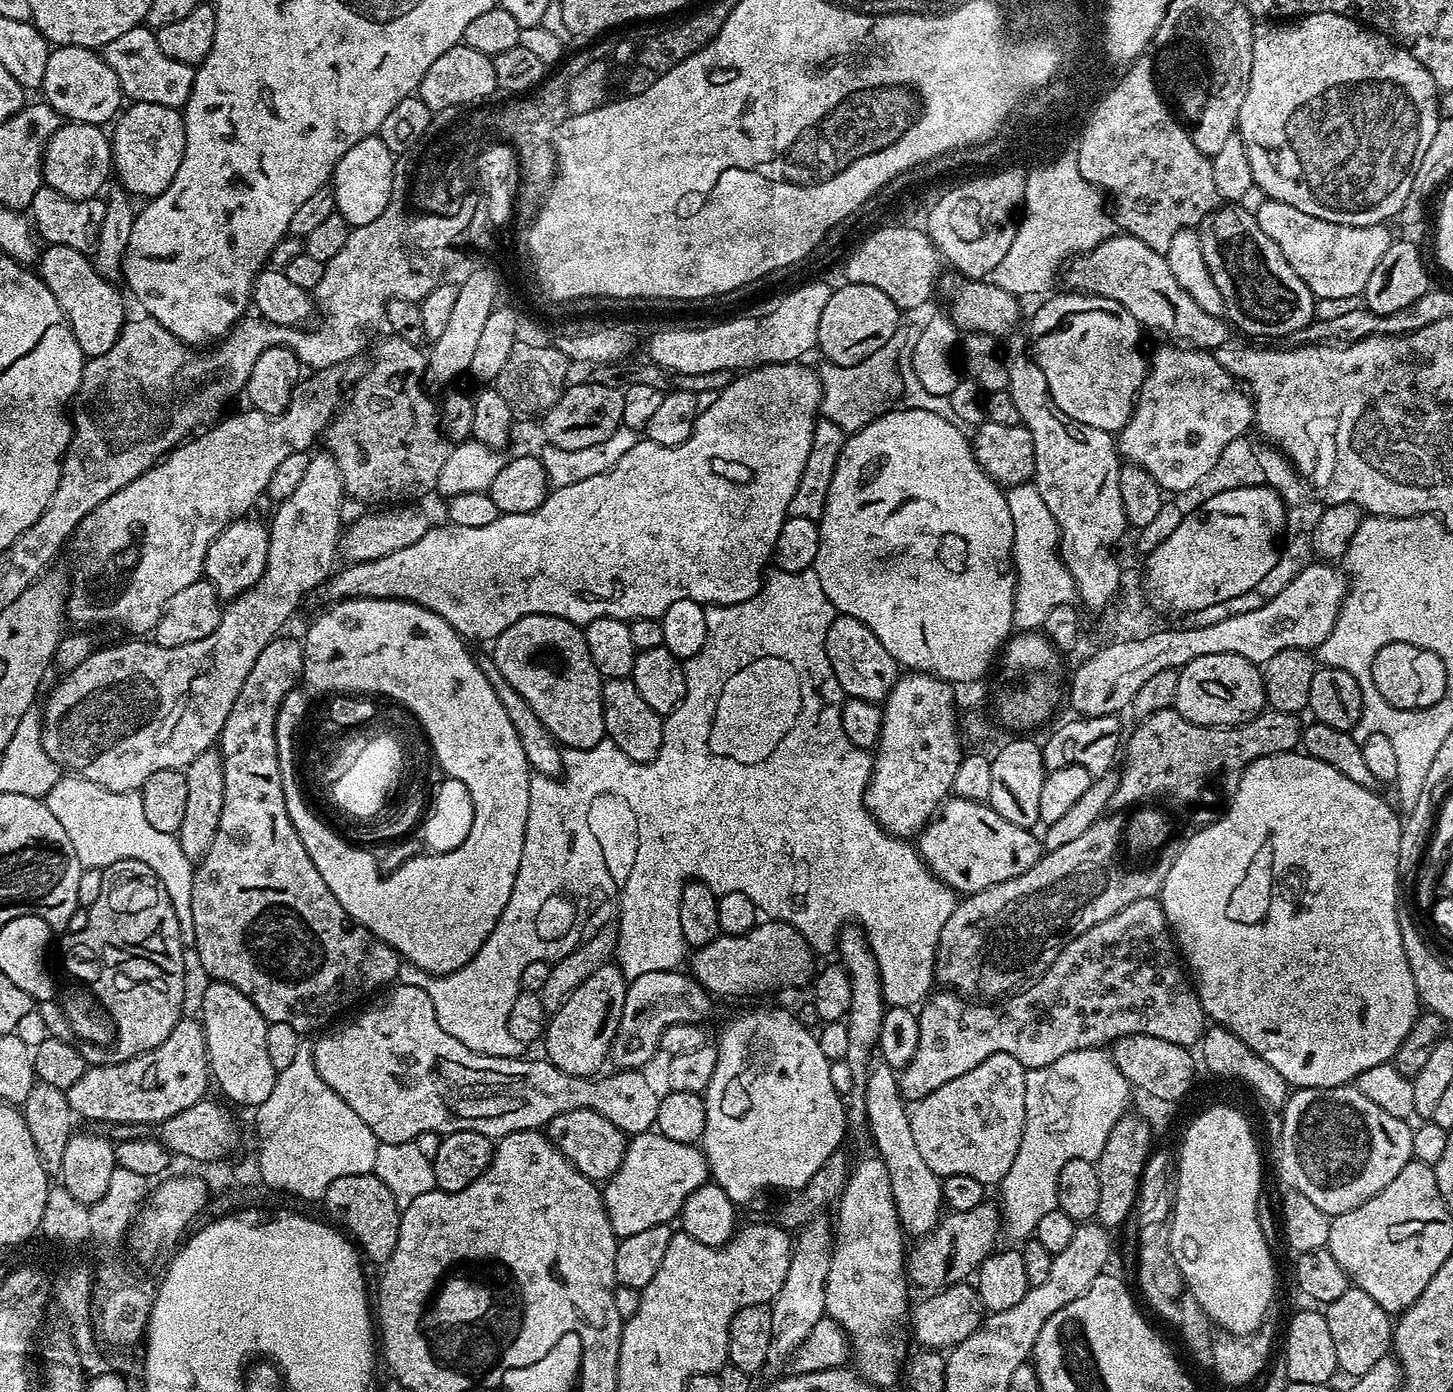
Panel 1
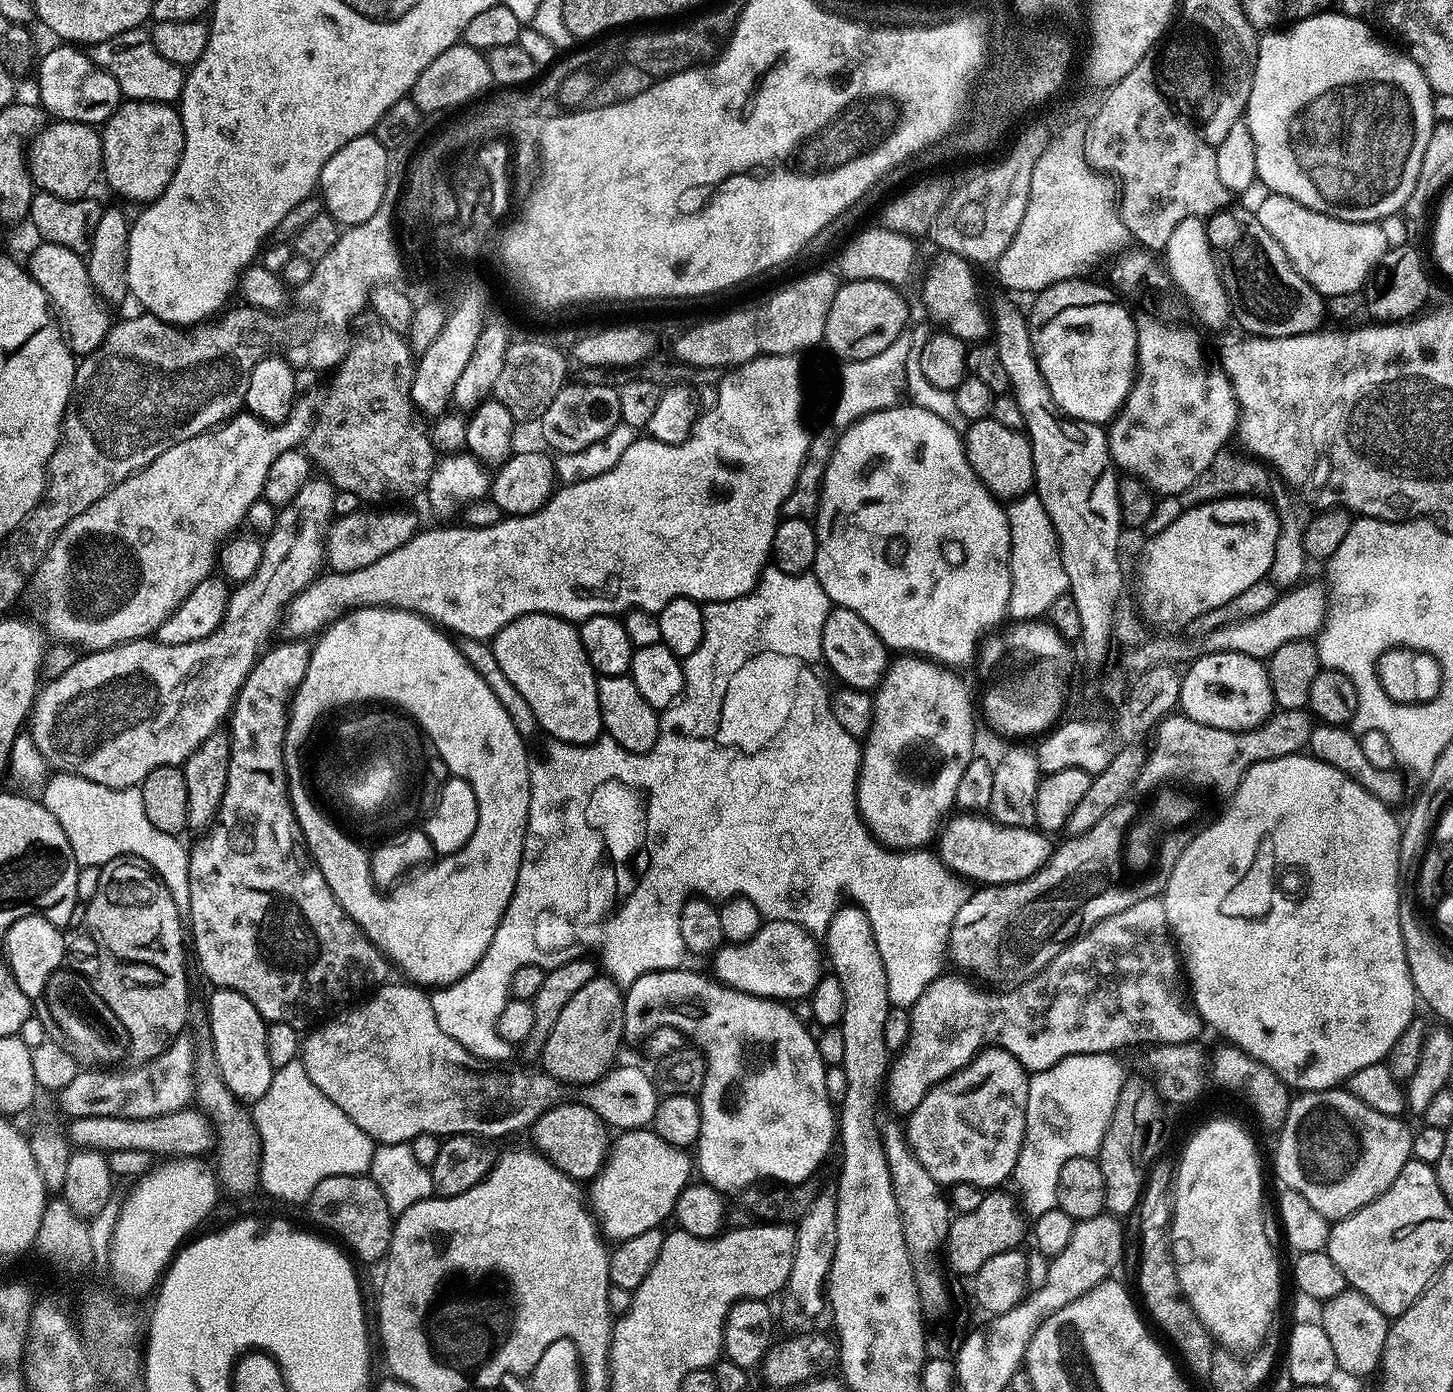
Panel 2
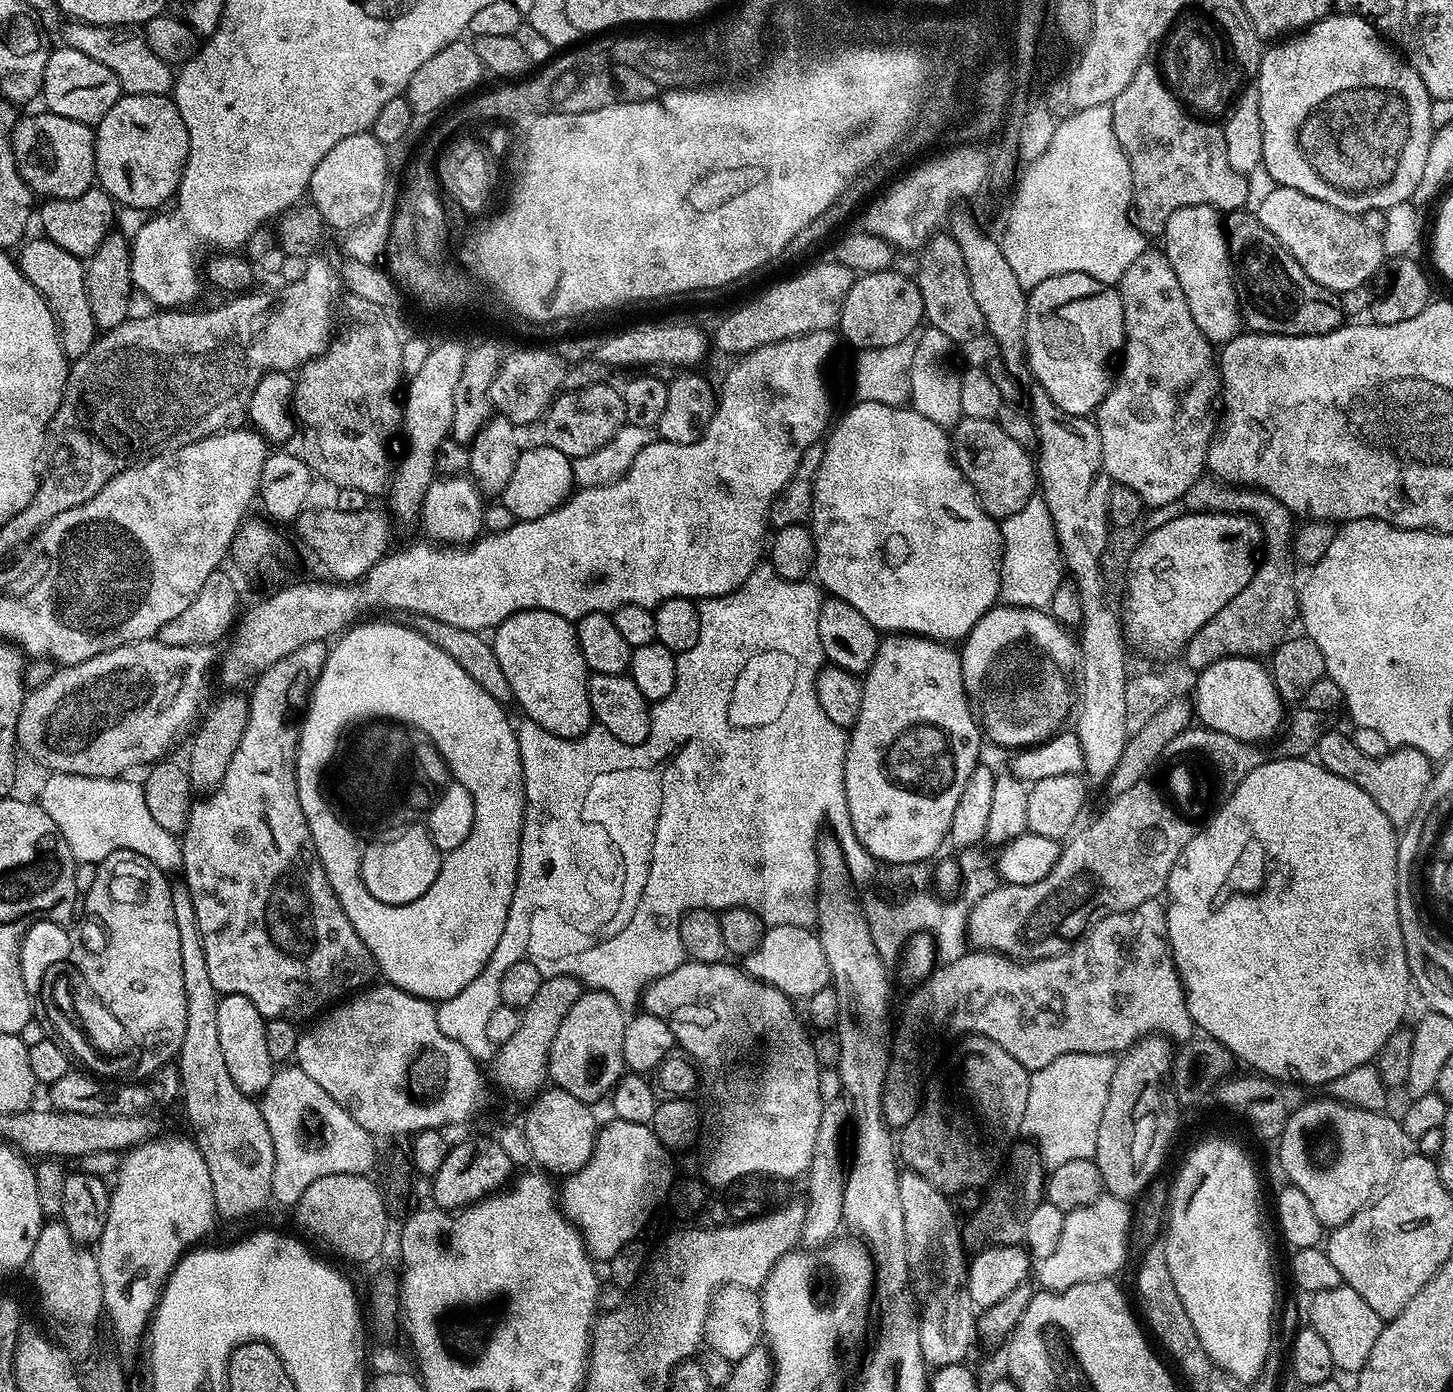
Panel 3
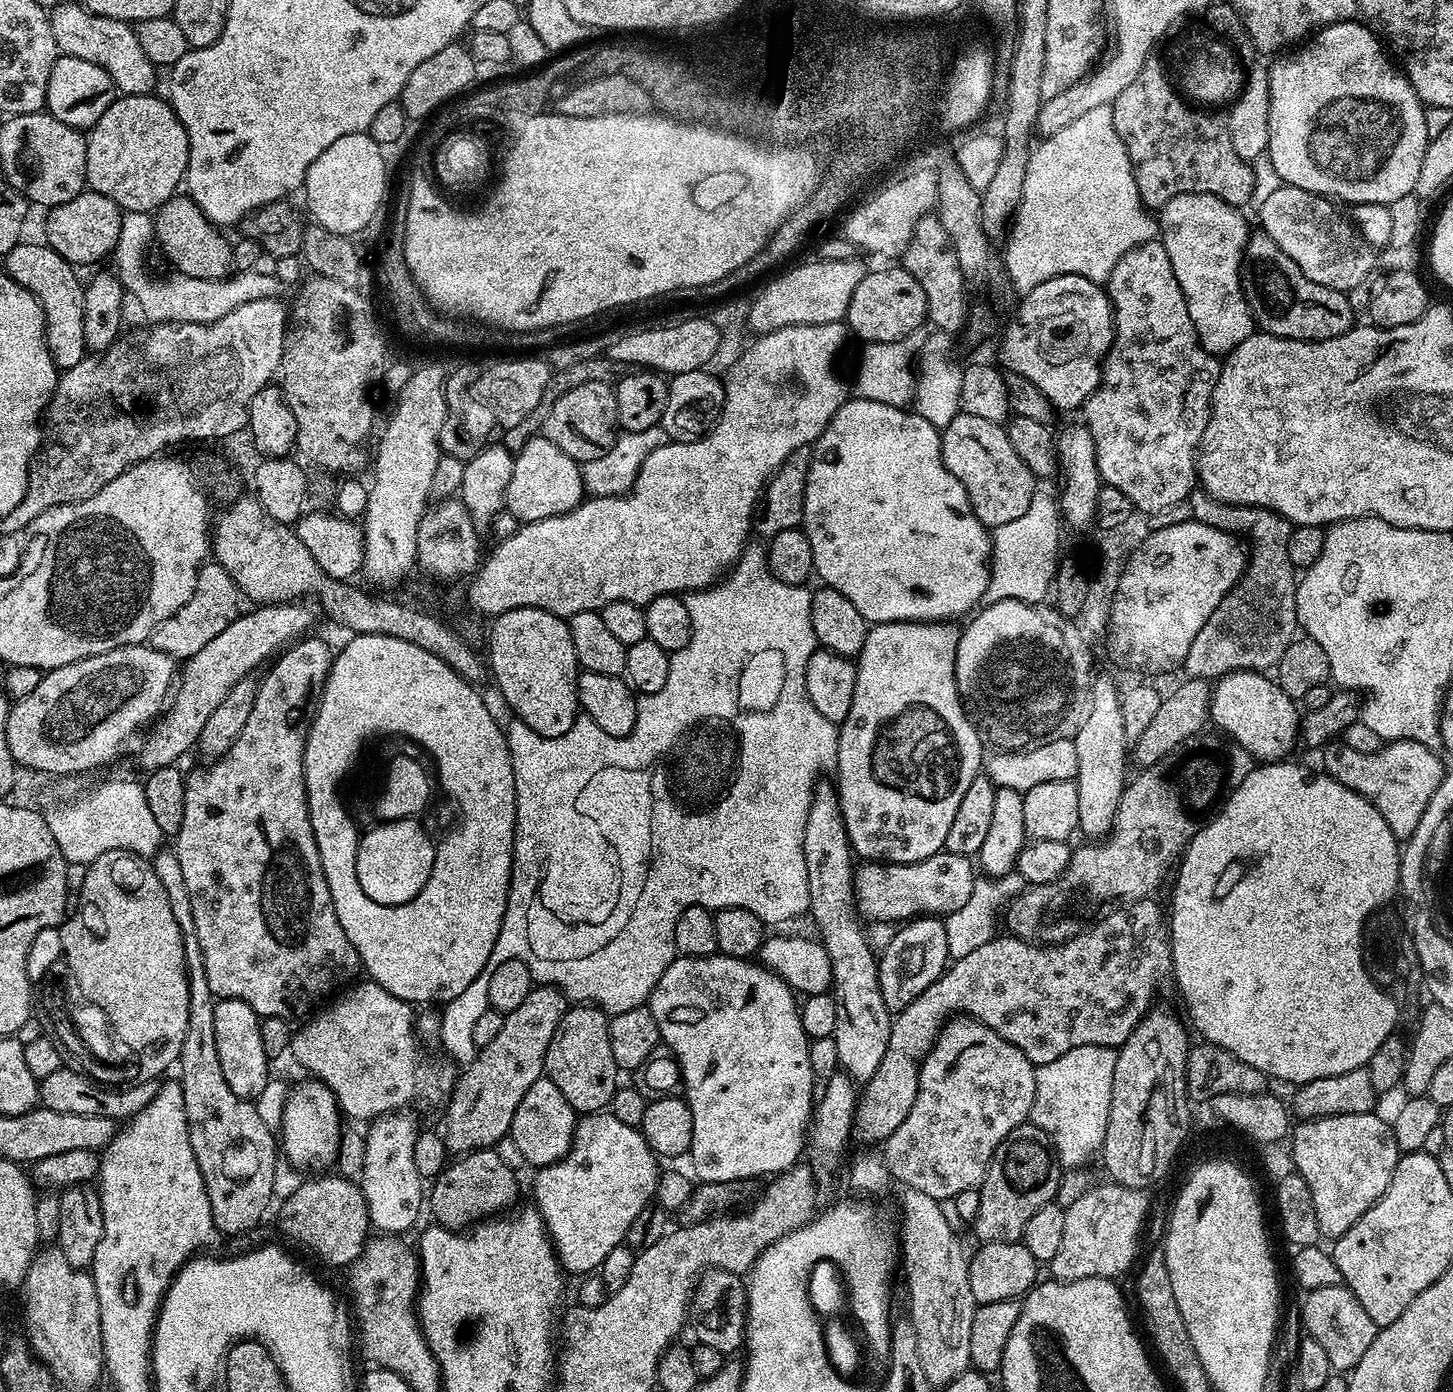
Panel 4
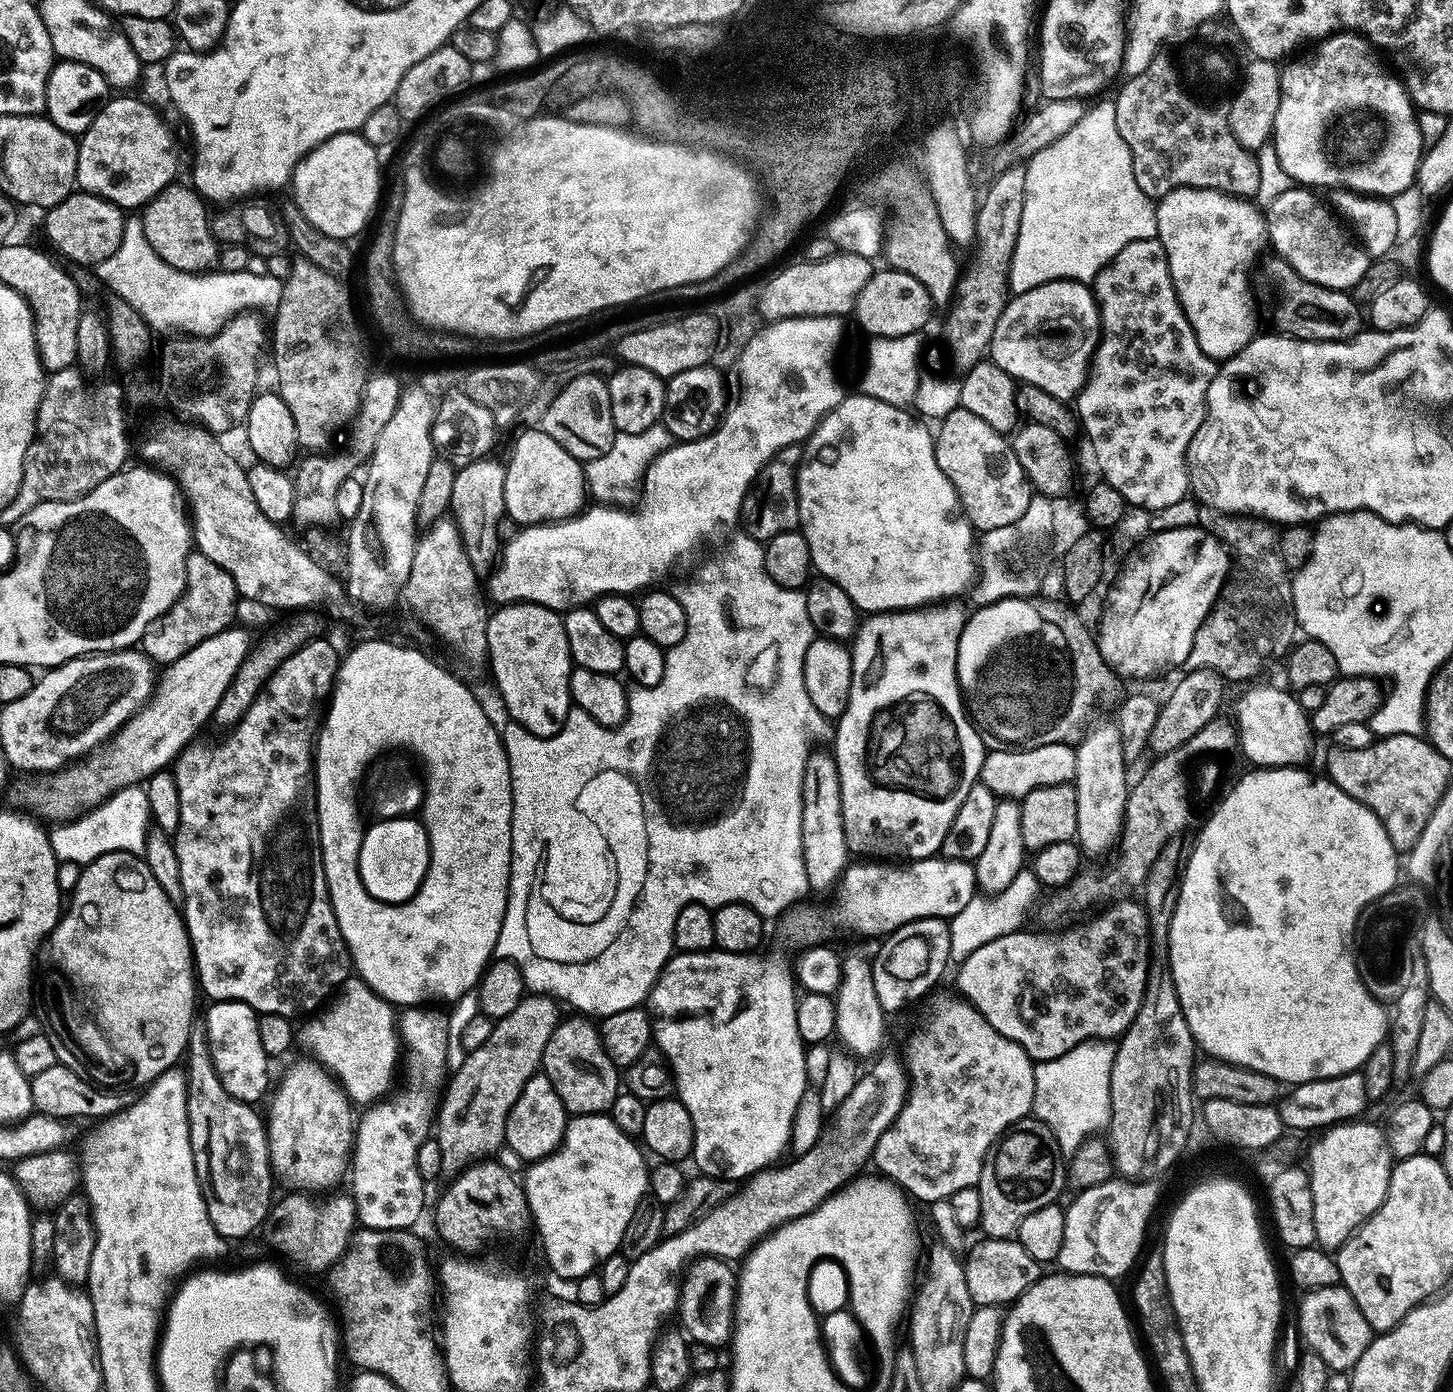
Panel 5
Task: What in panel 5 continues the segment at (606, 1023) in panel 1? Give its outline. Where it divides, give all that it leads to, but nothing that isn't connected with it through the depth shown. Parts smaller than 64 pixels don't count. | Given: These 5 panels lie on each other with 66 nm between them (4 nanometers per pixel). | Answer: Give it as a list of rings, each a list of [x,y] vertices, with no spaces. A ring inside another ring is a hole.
[[[572,1014],[569,1020],[561,1019],[557,1023],[554,1034],[550,1034],[550,1042],[546,1042],[542,1072],[550,1078],[554,1090],[558,1090],[558,1098],[562,1098],[562,1106],[572,1116],[598,1116],[607,1113],[622,1092],[621,1069],[606,1054],[604,1044],[600,1041],[599,1027],[580,1014]]]

